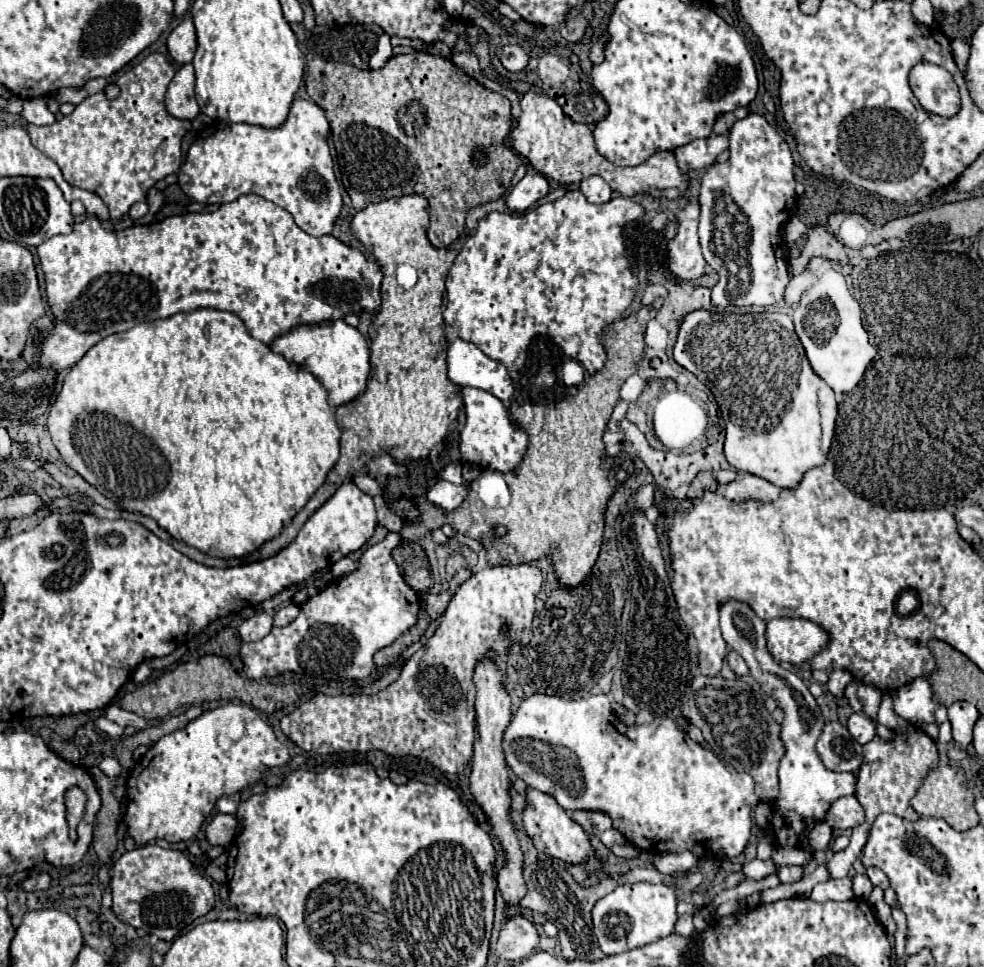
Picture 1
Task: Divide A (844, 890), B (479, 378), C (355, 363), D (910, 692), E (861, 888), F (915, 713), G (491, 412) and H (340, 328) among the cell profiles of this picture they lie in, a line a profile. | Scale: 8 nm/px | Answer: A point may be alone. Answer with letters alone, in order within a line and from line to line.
A
B
C H
D F
E
G

